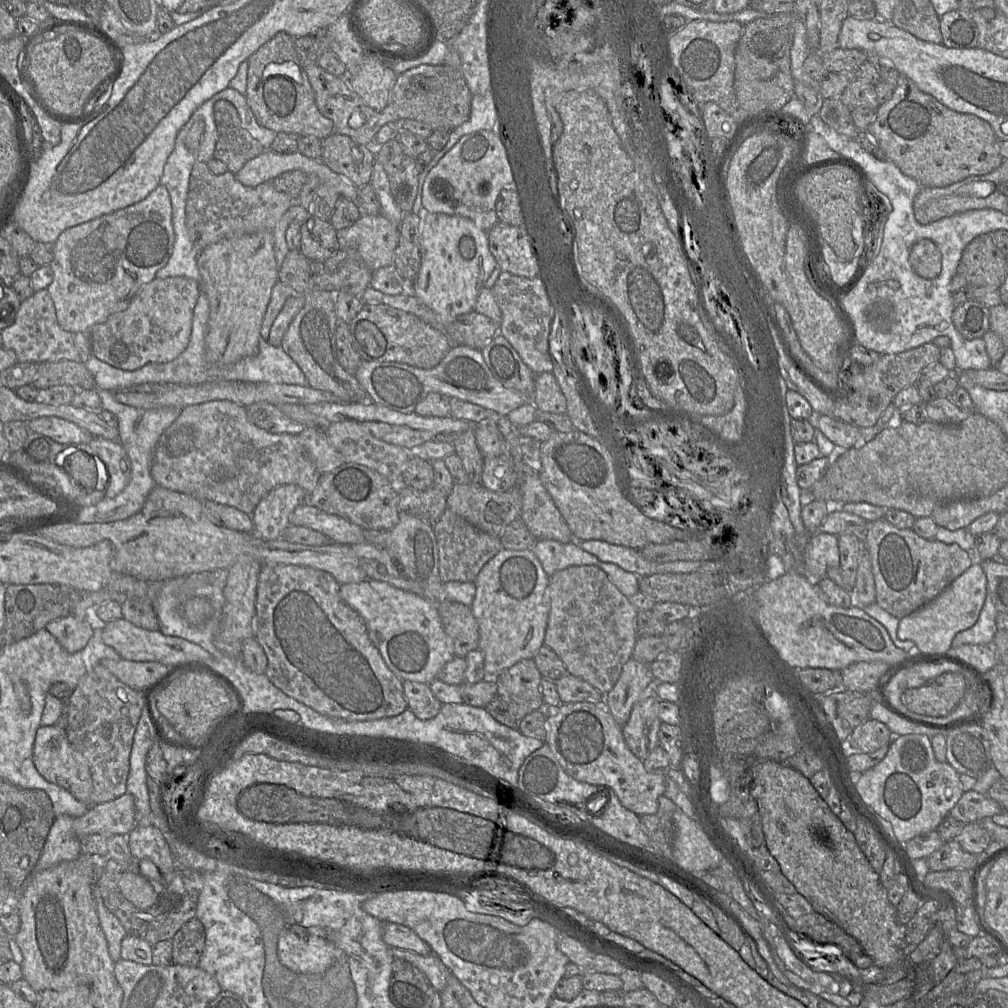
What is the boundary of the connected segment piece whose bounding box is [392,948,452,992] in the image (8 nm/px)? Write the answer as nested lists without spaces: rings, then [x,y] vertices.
[[[392,948],[392,954],[395,959],[405,960],[416,966],[438,992],[445,988],[448,978],[452,974],[434,953],[421,955],[405,949]]]

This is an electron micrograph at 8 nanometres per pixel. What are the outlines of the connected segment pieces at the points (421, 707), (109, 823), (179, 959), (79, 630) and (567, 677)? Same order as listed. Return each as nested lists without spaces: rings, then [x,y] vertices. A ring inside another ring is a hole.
[[[404,680],[402,686],[408,708],[418,719],[430,720],[439,713],[442,704],[432,693],[429,684]]]
[[[125,793],[114,800],[90,806],[84,815],[74,818],[73,831],[78,838],[102,834],[109,839],[113,835],[128,834],[135,824],[134,798]]]
[[[194,917],[187,921],[175,934],[172,942],[172,962],[198,966],[205,948],[205,929],[201,921]]]
[[[71,614],[48,623],[44,629],[69,653],[82,650],[94,632],[87,622]]]
[[[564,674],[555,681],[555,684],[562,703],[604,703],[604,694],[602,694],[588,682],[571,674]]]

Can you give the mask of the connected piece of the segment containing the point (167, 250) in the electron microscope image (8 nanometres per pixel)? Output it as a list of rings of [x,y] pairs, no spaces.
[[[161,184],[135,204],[65,229],[53,243],[53,259],[49,264],[53,280],[47,287],[59,325],[72,334],[89,332],[108,316],[125,310],[140,288],[156,278],[157,271],[167,264],[174,242],[171,200]]]

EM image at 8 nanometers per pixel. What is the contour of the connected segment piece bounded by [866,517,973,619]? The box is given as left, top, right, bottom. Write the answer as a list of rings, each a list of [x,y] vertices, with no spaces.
[[[885,517],[869,521],[866,545],[871,558],[876,603],[901,619],[939,596],[973,563],[970,554],[958,544],[928,540],[913,529],[899,529]]]

